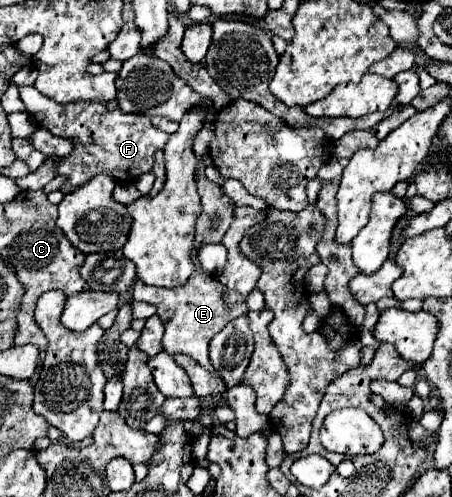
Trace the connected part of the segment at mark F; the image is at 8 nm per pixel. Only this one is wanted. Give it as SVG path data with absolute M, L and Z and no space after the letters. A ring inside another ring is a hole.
M20 87L20 97L28 107L28 113L36 119L40 127L48 129L56 137L64 137L74 143L72 153L68 153L66 157L58 157L54 169L56 175L66 179L60 189L64 195L86 185L94 175L100 173L106 173L120 183L136 181L140 175L152 171L156 149L162 149L168 141L168 133L152 127L146 115L122 113L118 99L108 103L76 101L62 105L52 99L46 99L36 89L26 91L26 87Z

